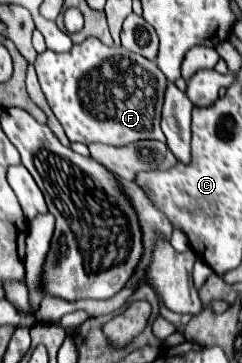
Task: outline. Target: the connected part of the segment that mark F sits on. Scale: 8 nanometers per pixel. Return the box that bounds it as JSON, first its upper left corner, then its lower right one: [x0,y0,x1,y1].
[35,38,167,146]

